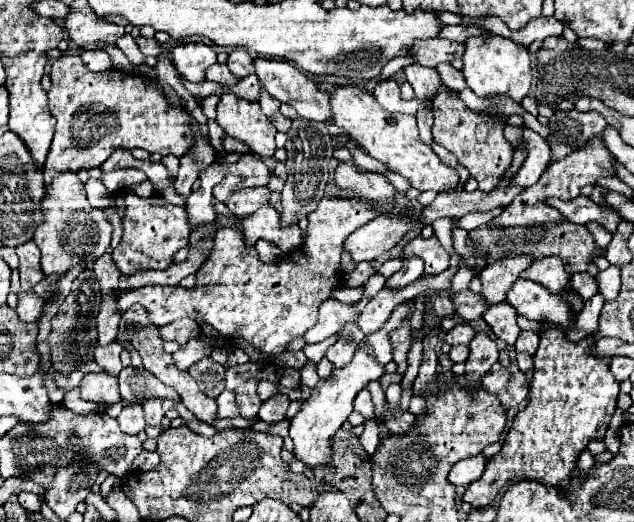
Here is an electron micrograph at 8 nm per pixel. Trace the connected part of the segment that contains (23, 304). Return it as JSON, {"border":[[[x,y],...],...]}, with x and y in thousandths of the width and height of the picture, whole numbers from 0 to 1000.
{"border":[[[28,556],[28,605],[35,617],[60,617],[63,594],[69,586],[69,571],[63,571],[54,556]]]}

